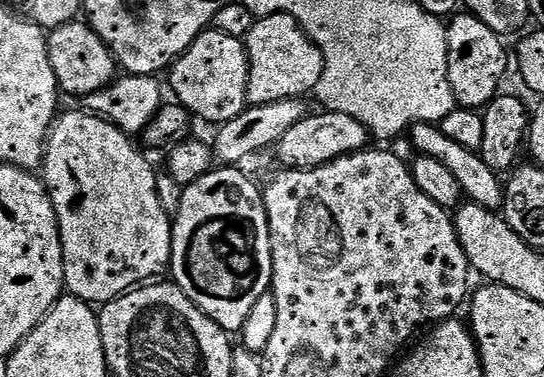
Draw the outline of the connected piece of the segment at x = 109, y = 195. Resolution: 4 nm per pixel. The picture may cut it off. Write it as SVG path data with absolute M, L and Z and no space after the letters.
M81 110L55 118L46 141L44 182L54 203L62 238L65 290L73 298L101 305L111 303L147 281L157 280L161 276L158 274L169 268L172 219L160 205L156 171L134 148L133 141L126 136L129 134L119 124L89 110Z

